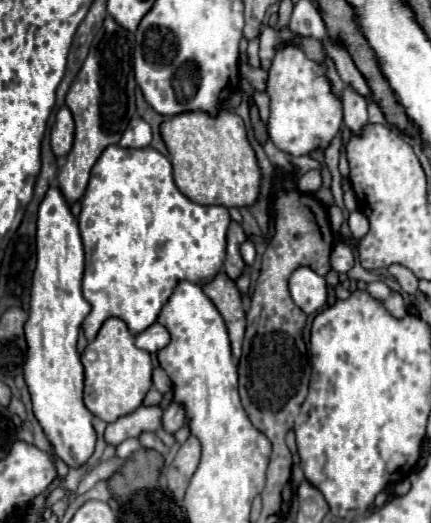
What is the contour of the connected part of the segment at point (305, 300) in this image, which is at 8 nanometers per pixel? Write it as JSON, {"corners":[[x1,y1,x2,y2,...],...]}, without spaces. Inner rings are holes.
{"corners":[[298,266,290,276,290,294,296,306,302,308,306,314,318,312,326,306,328,300,326,280,312,268]]}

